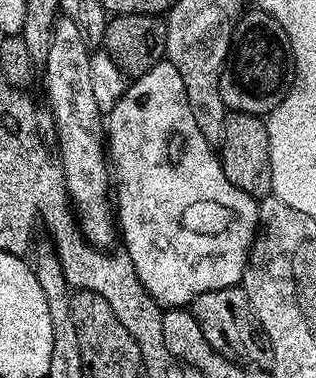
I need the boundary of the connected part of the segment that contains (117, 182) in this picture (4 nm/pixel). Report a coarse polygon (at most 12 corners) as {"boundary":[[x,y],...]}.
{"boundary":[[161,61],[106,115],[161,308],[243,280],[260,209]]}

